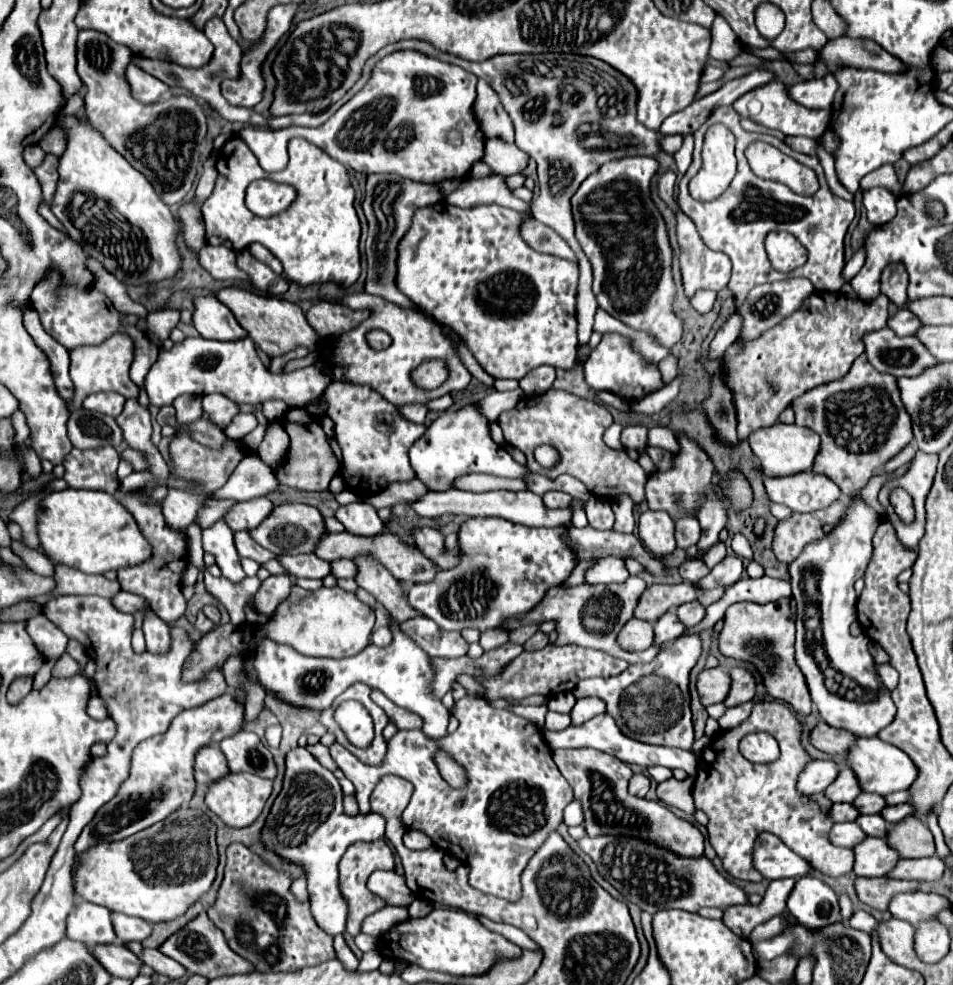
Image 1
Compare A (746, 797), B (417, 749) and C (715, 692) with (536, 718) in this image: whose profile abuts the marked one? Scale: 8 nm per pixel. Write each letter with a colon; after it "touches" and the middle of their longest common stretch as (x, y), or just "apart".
A: apart
B: touches (525, 719)
C: apart

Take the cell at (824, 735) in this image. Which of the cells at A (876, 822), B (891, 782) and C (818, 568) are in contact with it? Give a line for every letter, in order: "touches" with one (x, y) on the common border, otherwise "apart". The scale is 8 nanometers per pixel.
A: apart
B: touches (848, 748)
C: touches (839, 728)

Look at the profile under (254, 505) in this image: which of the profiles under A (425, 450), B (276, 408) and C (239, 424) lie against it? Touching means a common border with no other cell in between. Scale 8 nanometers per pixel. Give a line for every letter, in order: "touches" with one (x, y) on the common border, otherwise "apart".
A: apart
B: apart
C: apart

